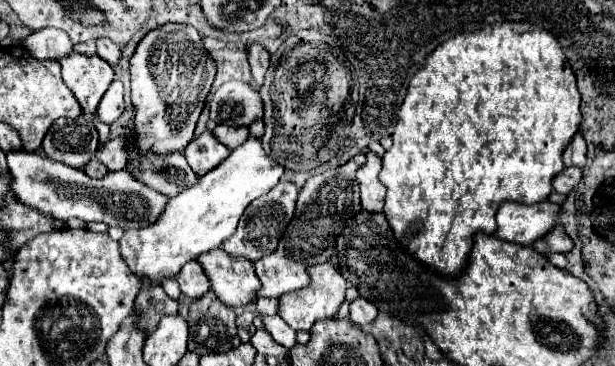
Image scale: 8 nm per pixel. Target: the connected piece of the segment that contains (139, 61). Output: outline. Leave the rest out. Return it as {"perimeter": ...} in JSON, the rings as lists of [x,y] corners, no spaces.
{"perimeter":[[[166,24],[148,32],[130,58],[132,104],[136,114],[134,146],[140,152],[150,150],[158,156],[184,150],[194,138],[194,128],[214,74],[214,60],[192,26]]]}

